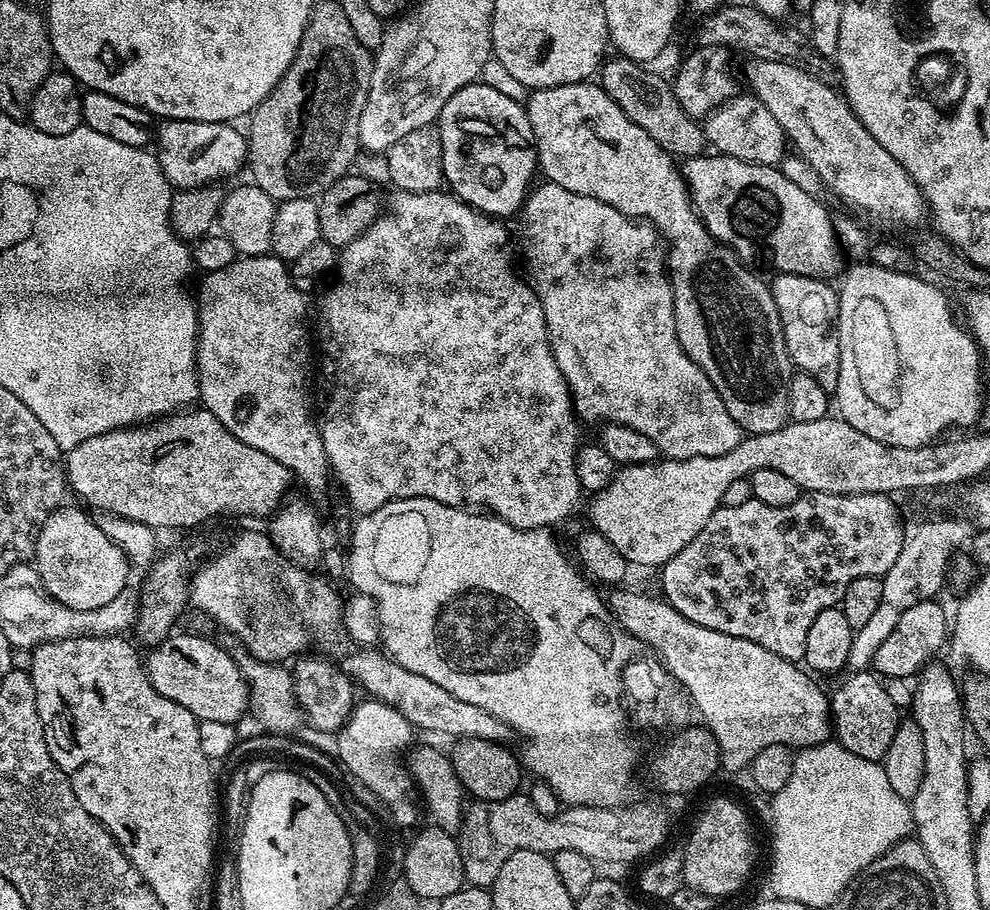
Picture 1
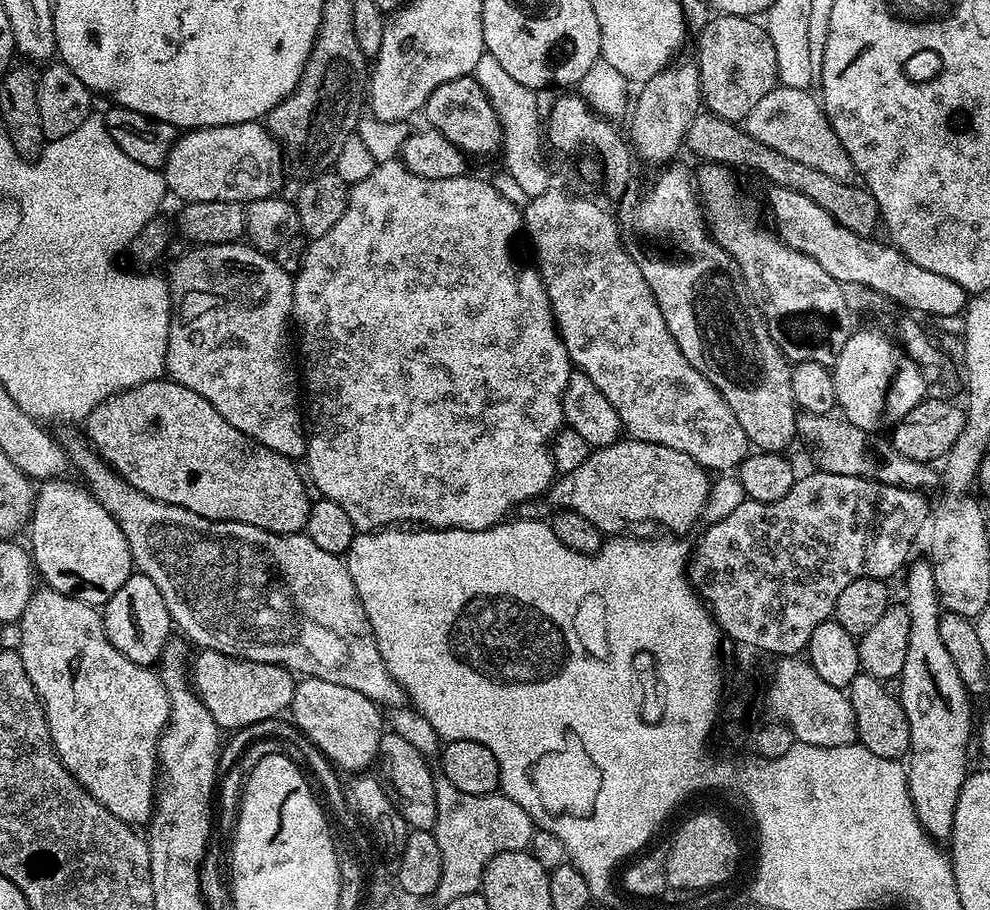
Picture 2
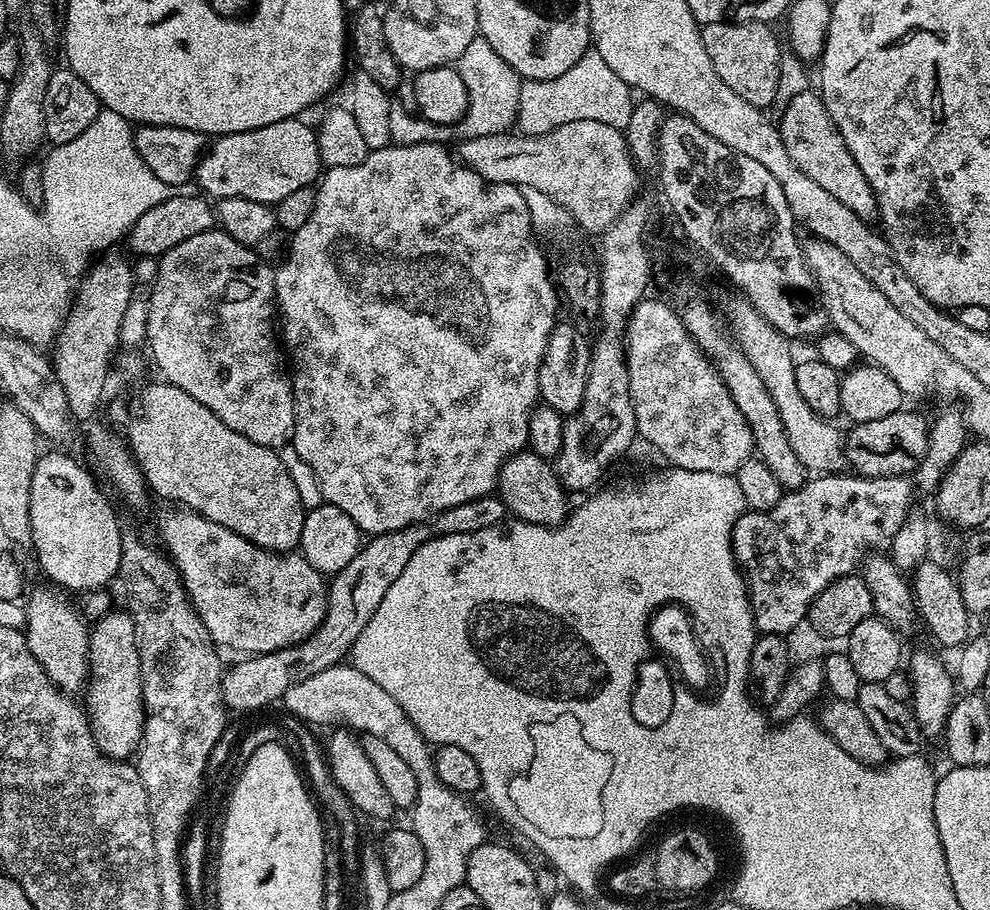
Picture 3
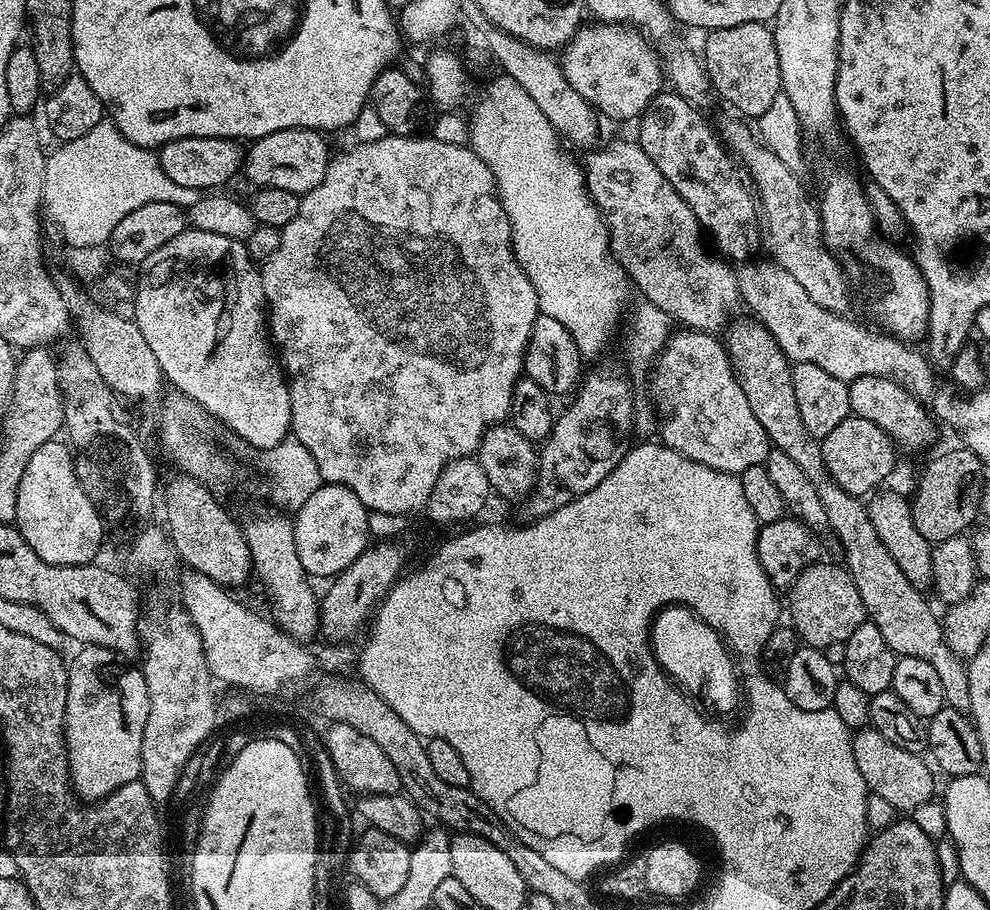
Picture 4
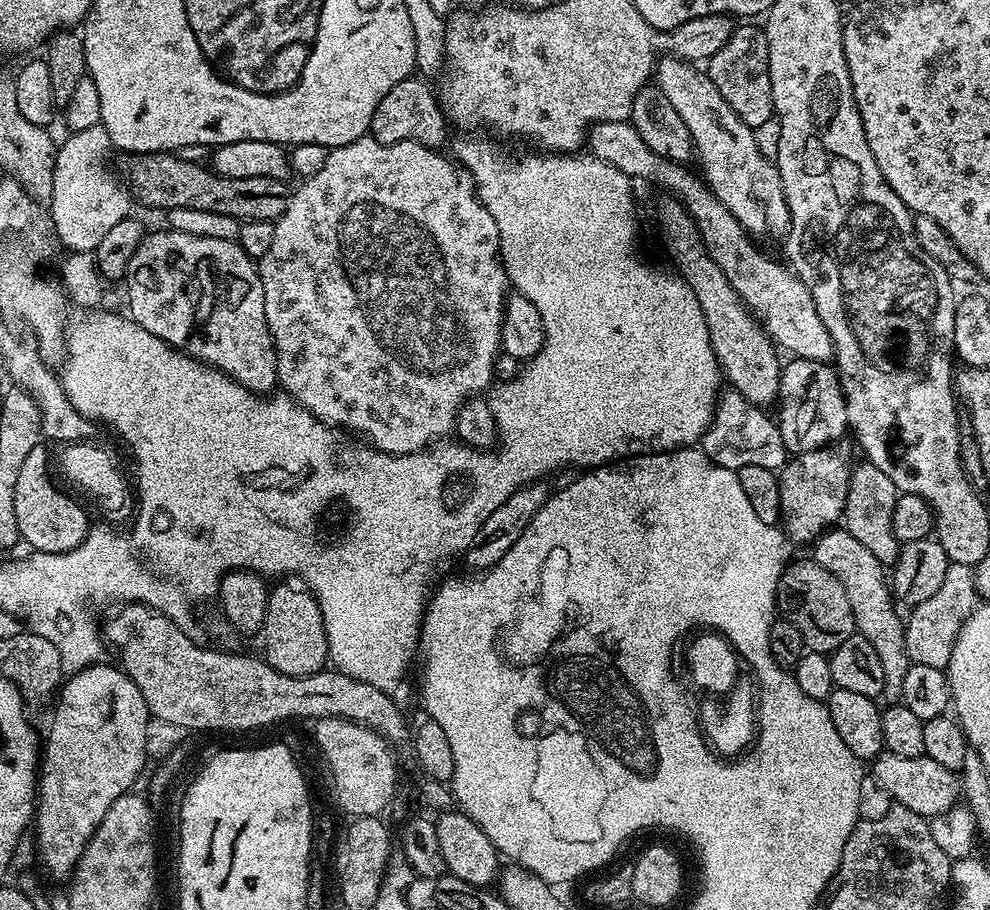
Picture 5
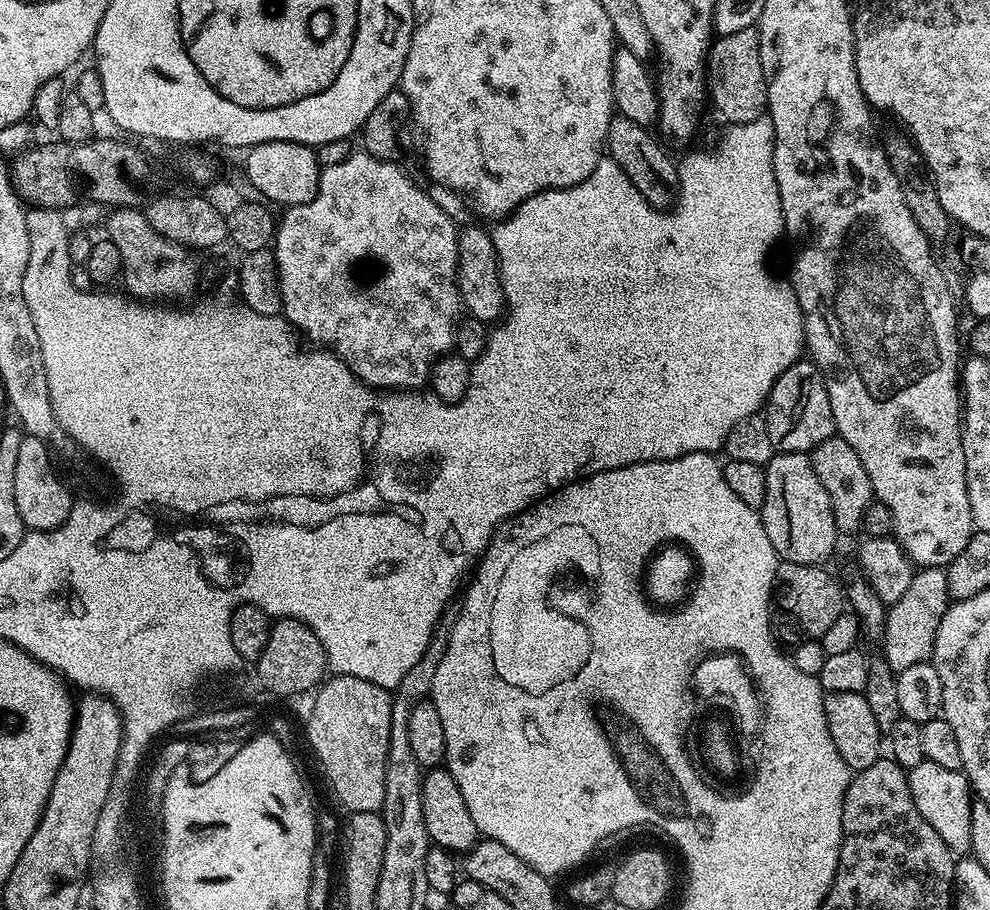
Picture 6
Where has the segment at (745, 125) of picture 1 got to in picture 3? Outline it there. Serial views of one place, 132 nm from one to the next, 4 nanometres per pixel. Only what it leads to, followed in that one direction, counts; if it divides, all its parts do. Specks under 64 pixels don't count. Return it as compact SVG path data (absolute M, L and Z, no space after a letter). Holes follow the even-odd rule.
M812 90L799 92L782 111L782 118L778 120L780 137L794 164L818 186L825 187L844 206L850 207L864 220L871 221L878 208L876 195L865 174L859 169L858 162L855 162L854 156L847 149L845 139L834 126L823 97Z

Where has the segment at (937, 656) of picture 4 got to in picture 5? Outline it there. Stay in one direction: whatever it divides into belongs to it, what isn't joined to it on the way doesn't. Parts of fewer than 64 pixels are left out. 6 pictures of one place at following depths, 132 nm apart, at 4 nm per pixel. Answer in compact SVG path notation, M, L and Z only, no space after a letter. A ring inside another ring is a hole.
M660 195L662 196L656 200L656 224L660 227L664 248L668 251L669 258L676 263L675 271L679 279L688 284L698 298L698 306L706 318L708 341L712 344L716 361L720 364L723 379L727 383L729 380L732 383L729 385L735 391L741 392L751 404L775 405L780 395L782 367L777 345L765 331L763 323L758 322L743 298L736 293L734 286L730 286L726 274L718 270L718 262L710 258L698 226L694 218L690 218L686 206L677 196Z

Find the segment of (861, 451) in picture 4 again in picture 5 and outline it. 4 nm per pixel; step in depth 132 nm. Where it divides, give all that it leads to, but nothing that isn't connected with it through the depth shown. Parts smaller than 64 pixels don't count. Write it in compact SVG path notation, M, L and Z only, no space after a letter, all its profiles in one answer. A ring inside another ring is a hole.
M844 442L793 455L779 469L782 528L793 545L811 545L843 517L854 459Z

